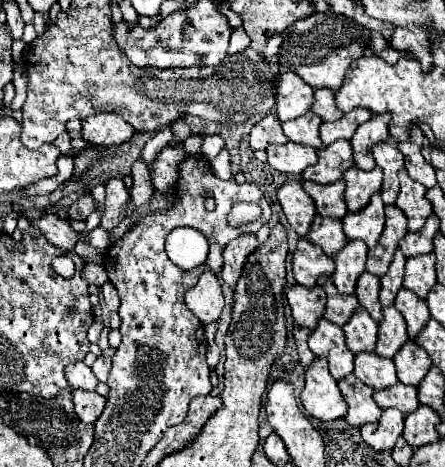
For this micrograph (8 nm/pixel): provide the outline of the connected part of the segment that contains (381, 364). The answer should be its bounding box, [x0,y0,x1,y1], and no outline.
[354,353,398,389]

